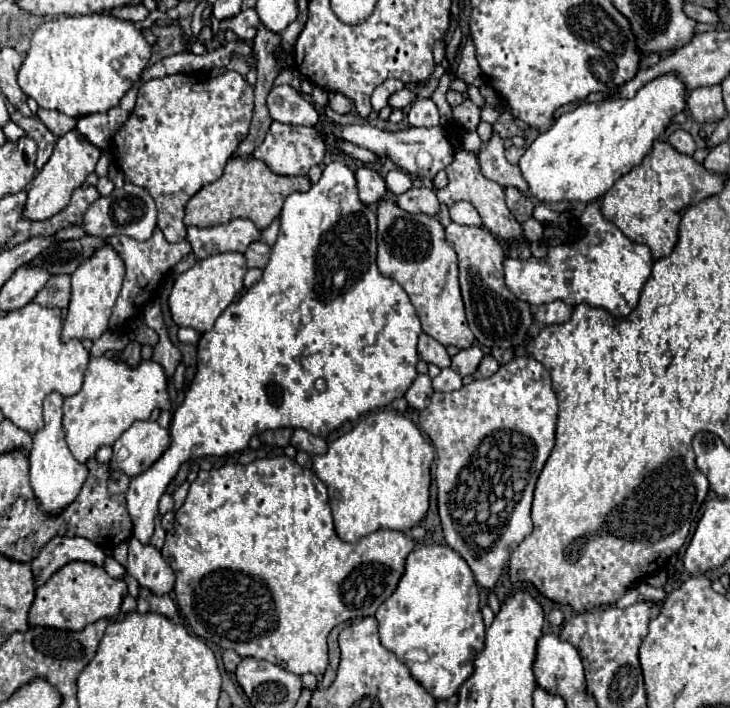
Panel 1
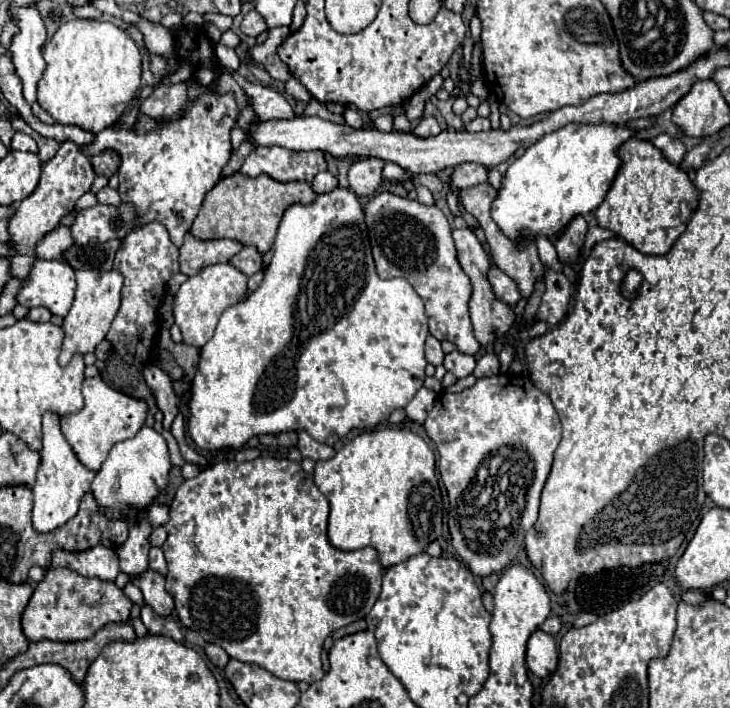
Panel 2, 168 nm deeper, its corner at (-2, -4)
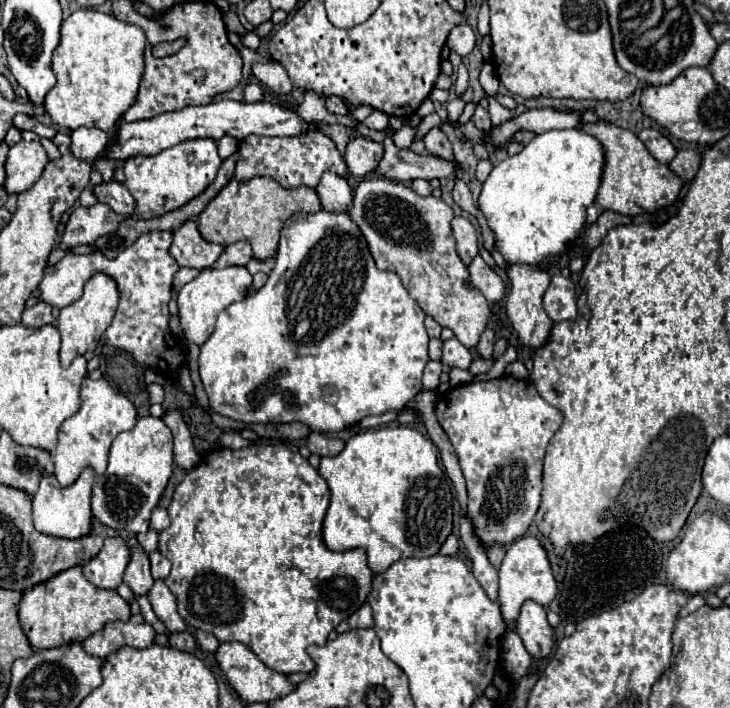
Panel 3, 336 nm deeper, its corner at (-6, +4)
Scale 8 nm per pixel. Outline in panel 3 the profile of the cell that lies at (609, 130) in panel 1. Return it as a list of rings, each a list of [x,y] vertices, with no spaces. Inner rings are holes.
[[[580,128],[572,130],[550,130],[538,134],[532,142],[524,146],[524,150],[516,156],[508,156],[502,160],[486,182],[482,184],[482,192],[478,196],[478,208],[486,218],[486,224],[494,232],[496,250],[504,256],[508,264],[526,264],[538,266],[548,262],[546,258],[558,256],[566,252],[570,244],[580,236],[586,224],[586,208],[594,202],[600,178],[604,168],[604,150],[600,142],[582,132]]]

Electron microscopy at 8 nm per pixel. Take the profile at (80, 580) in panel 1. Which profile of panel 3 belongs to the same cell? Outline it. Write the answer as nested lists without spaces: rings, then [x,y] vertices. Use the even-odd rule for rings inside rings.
[[[72,566],[48,582],[26,590],[18,604],[18,618],[30,646],[34,650],[46,650],[84,640],[102,630],[108,622],[126,622],[130,618],[130,606],[116,590],[100,590],[92,586],[82,574],[82,566]]]

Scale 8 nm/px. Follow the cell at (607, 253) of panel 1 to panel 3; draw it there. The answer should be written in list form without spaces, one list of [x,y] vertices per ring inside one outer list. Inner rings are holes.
[[[482,256],[472,258],[468,264],[468,288],[478,288],[490,304],[496,304],[504,298],[504,282],[502,278],[482,260]]]

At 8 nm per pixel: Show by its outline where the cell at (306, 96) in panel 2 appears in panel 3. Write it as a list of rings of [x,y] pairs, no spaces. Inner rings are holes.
[[[266,62],[266,64],[256,64],[254,68],[254,76],[264,84],[268,86],[272,92],[284,96],[292,90],[292,82],[286,74],[286,70],[278,64],[278,62]]]

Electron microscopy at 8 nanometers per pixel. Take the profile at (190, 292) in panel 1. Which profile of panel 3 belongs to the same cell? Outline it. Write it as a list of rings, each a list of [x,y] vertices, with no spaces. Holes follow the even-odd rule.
[[[228,266],[222,270],[212,270],[212,268],[202,270],[200,276],[188,282],[178,294],[178,318],[184,330],[184,338],[188,338],[188,342],[194,342],[198,346],[204,344],[214,332],[216,316],[226,306],[242,300],[248,294],[250,286],[252,286],[252,274],[244,266]]]

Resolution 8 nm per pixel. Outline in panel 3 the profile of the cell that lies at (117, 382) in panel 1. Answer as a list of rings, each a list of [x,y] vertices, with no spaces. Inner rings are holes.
[[[84,378],[80,386],[80,410],[66,418],[58,428],[58,446],[54,452],[54,466],[56,466],[56,480],[62,486],[72,486],[84,468],[92,468],[96,476],[102,476],[108,466],[108,450],[112,440],[126,430],[136,426],[136,408],[134,404],[108,386],[106,380],[90,380]]]

